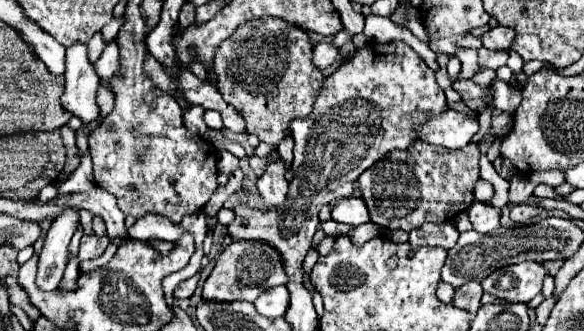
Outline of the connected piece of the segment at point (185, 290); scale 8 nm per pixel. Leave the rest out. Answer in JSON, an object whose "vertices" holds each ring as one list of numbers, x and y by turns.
{"vertices":[[197,273,197,275,193,275,193,277,191,277,191,279,187,279,187,281,181,281,181,283,175,287,173,297,175,297,175,299,189,299,189,297,193,295,193,291,195,291,197,283,199,283,199,273]]}

